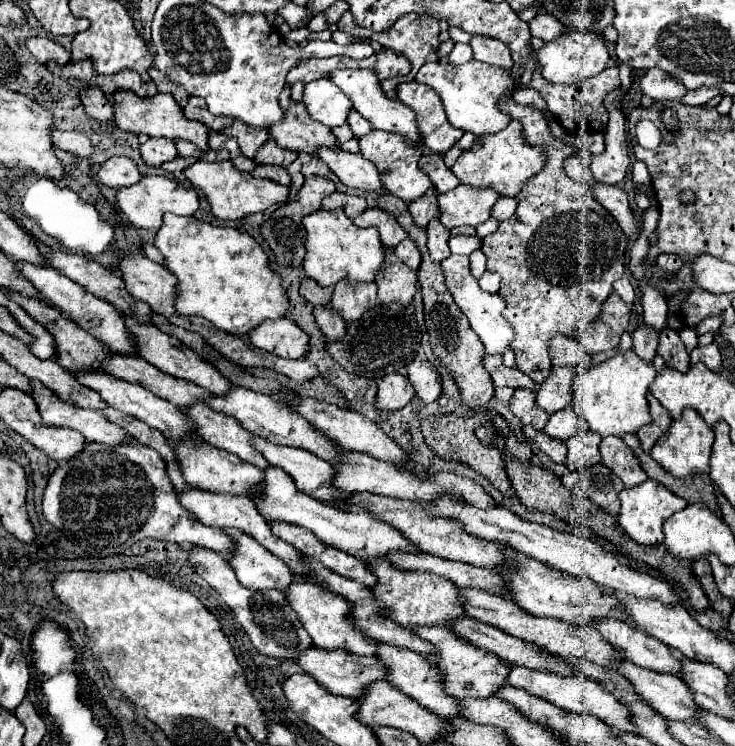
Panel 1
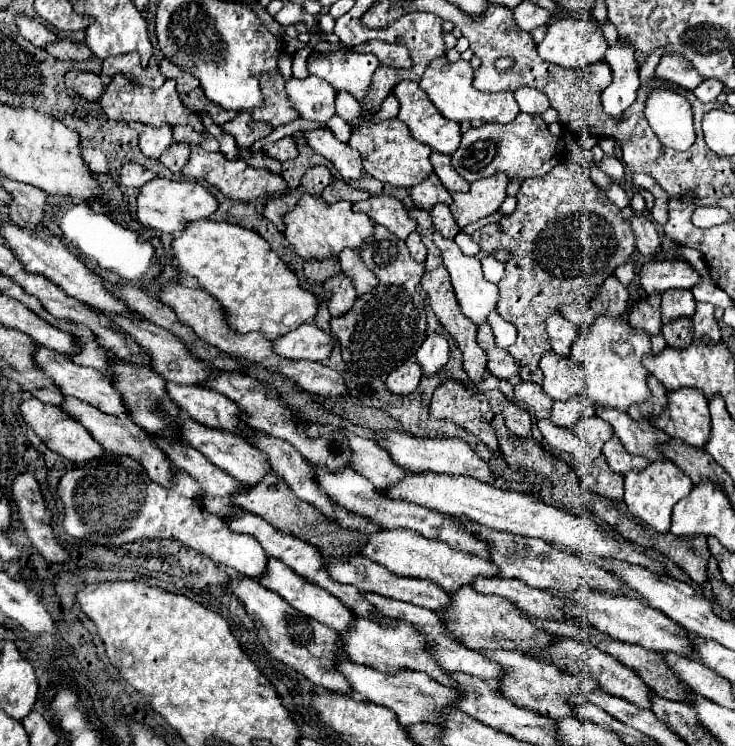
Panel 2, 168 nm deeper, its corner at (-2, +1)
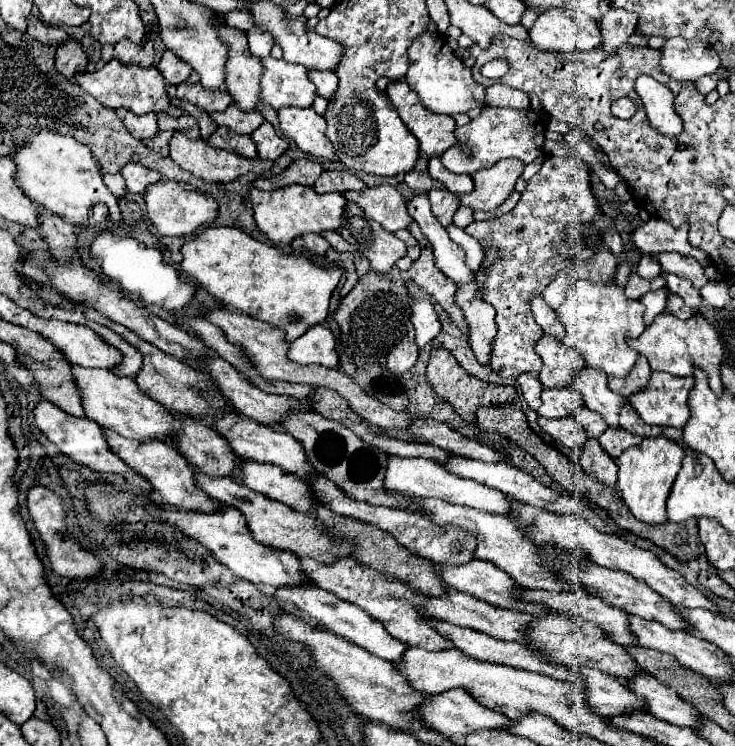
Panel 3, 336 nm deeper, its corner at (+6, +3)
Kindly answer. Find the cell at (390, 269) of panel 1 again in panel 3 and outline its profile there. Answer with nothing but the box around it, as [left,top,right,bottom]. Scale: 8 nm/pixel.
[338,201,406,273]

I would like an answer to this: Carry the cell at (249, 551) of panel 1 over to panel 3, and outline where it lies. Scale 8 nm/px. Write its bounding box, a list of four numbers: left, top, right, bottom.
[276,583,408,665]

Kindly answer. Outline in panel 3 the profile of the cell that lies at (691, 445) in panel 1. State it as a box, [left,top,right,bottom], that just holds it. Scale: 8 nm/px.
[628,371,694,429]

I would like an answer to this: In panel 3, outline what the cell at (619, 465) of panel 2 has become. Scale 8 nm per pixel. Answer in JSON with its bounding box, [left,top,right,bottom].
[598,427,642,459]

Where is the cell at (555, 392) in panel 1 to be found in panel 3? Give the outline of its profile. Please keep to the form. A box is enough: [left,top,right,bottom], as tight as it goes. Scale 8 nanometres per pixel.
[536,335,584,389]

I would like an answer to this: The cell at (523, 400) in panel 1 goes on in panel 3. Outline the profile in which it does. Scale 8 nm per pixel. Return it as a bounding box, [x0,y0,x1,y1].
[518,373,542,409]

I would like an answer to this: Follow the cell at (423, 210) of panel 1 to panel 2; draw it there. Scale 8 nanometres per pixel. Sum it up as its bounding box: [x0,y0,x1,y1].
[410,173,452,211]

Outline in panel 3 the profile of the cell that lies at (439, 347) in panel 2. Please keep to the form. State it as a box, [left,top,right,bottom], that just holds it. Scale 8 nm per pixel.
[410,299,442,349]

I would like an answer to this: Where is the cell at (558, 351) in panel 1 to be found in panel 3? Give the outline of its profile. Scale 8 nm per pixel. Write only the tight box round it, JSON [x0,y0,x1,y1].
[532,295,564,339]

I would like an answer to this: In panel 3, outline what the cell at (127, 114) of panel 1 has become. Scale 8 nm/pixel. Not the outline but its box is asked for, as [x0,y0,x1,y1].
[74,59,184,117]

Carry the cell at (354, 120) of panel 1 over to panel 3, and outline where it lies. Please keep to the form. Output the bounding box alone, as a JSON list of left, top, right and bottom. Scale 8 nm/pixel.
[308,69,338,99]

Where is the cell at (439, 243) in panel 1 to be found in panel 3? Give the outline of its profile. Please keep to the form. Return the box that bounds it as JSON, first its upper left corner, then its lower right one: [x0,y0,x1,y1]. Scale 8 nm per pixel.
[428,189,458,227]

